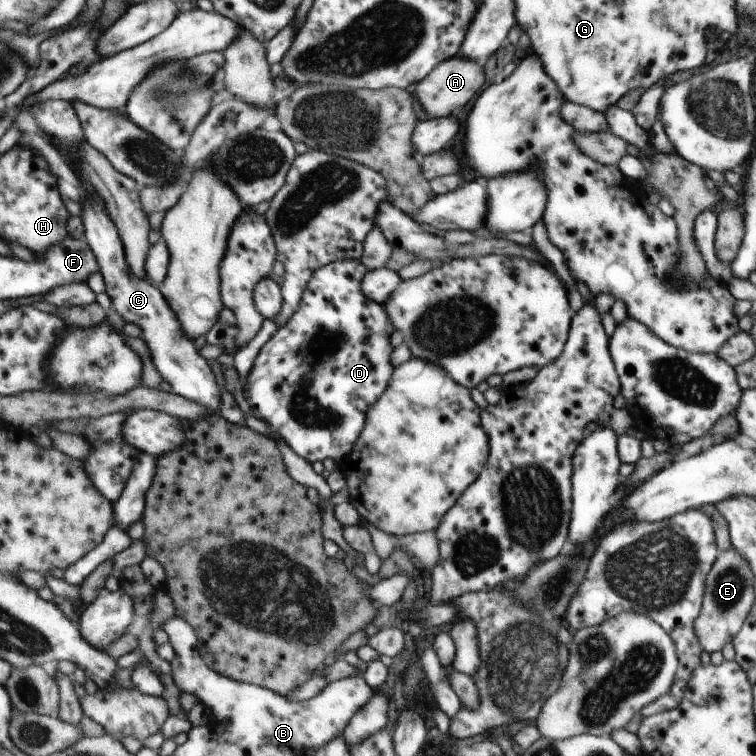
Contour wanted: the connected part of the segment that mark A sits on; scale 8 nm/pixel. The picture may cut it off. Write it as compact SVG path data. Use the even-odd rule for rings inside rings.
M460 56L443 61L425 80L416 86L416 95L424 111L431 117L448 117L452 110L462 108L484 84L484 66L473 62L473 59Z

